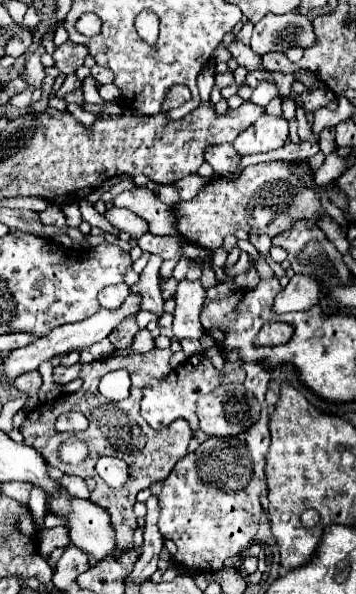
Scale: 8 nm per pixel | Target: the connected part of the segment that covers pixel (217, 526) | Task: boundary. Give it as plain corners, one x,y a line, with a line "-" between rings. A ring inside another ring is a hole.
261,413
261,419
251,427
251,431
245,431
237,437
211,437
205,443
199,445
195,453
187,453
177,465
173,467
171,475
163,481
163,489
159,493
159,531
163,539
173,541
177,547
177,553
173,557
175,565
189,571
189,573
201,573
201,571
217,571
223,567
223,561
231,555
243,553
251,539
257,535
259,529
259,517
261,517
261,495
267,493
265,483
265,455
269,447
269,415

